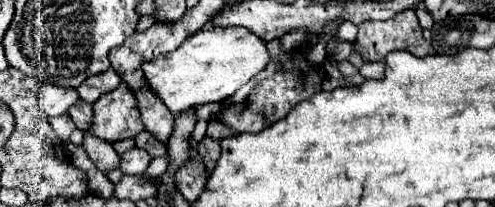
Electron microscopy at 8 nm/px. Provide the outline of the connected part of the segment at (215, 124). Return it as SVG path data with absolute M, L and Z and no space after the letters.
M211 119L211 121L209 121L209 127L207 127L207 135L213 137L213 139L223 139L223 137L233 135L233 131L231 131L229 127L221 125L217 119Z

